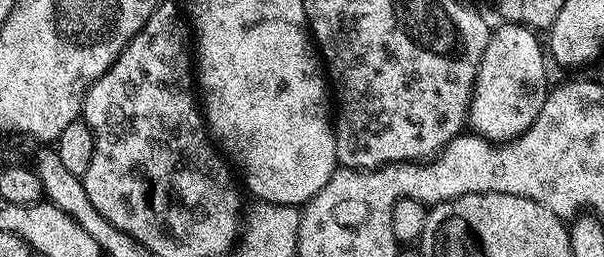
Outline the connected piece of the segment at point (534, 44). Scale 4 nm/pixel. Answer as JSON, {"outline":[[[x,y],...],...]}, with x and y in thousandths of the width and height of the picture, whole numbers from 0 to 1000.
{"outline":[[[831,86],[829,109],[810,140],[806,191],[800,191],[800,237],[783,319],[783,374],[776,397],[775,490],[798,541],[828,564],[844,541],[858,541],[892,455],[899,393],[911,335],[902,296],[906,198],[892,156],[891,125],[856,89]]]}

